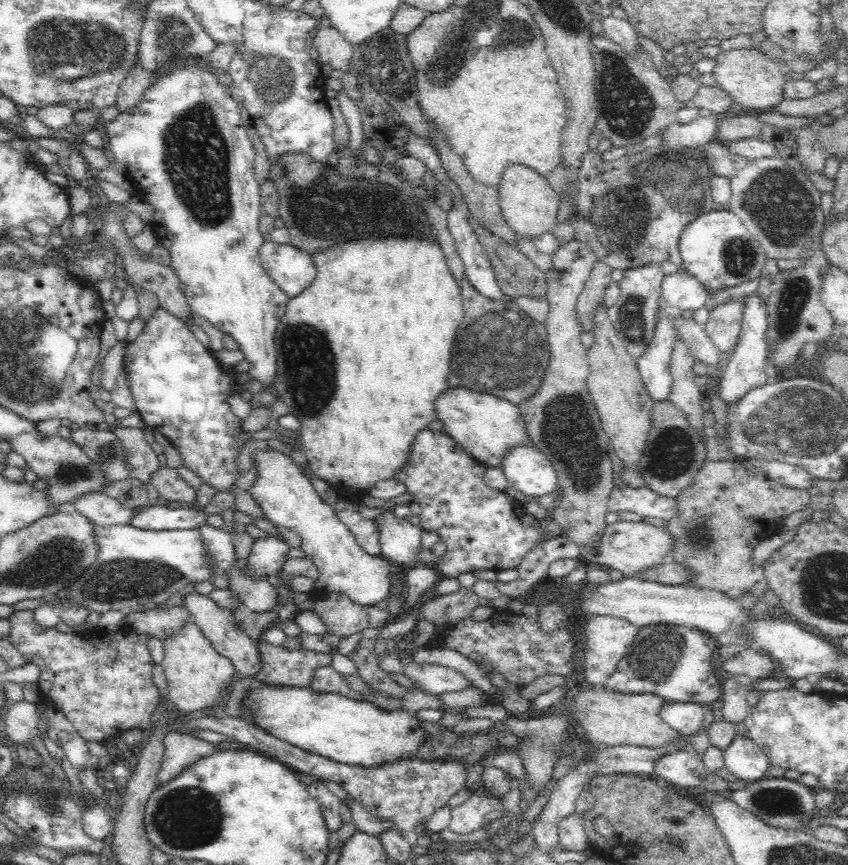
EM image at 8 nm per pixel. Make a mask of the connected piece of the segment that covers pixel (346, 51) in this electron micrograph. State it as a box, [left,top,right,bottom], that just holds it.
[313,27,353,71]

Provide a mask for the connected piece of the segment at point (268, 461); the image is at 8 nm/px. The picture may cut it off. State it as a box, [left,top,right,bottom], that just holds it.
[249,450,391,605]

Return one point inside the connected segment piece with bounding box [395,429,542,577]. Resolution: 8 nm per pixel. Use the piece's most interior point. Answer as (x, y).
(483, 528)

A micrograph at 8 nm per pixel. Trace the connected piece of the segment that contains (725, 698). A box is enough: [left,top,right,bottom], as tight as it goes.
[721,680,751,724]

